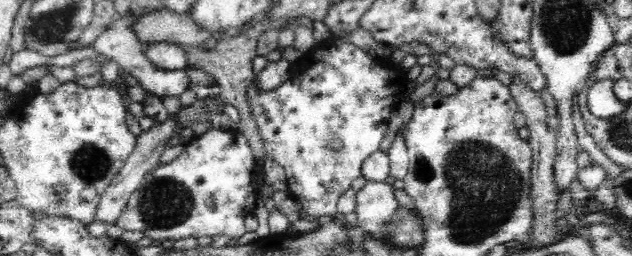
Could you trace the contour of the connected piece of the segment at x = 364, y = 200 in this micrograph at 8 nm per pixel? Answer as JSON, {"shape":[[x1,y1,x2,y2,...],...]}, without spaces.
{"shape":[[367,181,356,192,357,226,375,238,386,236,387,222,393,218,397,208,395,188,386,182]]}

